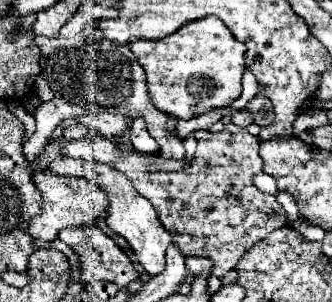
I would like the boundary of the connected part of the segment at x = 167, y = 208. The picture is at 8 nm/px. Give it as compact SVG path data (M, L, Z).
M232 123L225 125L224 129L219 134L211 134L208 130L197 130L195 132L195 140L197 140L197 152L195 152L195 158L191 160L191 166L187 168L187 170L181 170L181 172L153 172L153 174L149 174L149 172L145 172L145 168L151 164L151 162L155 162L155 160L159 160L159 156L157 154L139 154L139 152L133 152L133 154L117 154L119 150L107 140L107 138L97 138L97 140L73 140L68 141L64 144L62 148L63 152L67 156L72 158L87 158L87 160L95 160L95 162L105 162L105 164L109 164L109 166L113 166L115 170L121 170L131 182L133 182L133 186L135 186L135 190L141 194L141 196L145 196L151 204L153 204L153 208L155 208L155 212L157 212L157 216L159 216L159 220L161 220L161 224L163 224L163 228L165 230L169 230L171 232L171 236L173 236L173 244L177 244L179 248L181 248L181 252L185 254L186 257L189 256L203 256L203 258L209 258L211 262L213 262L213 274L217 276L217 278L222 279L223 276L226 275L227 272L233 270L235 268L235 264L239 262L239 258L247 252L247 250L251 250L251 246L255 244L255 242L259 242L259 240L263 240L269 232L273 232L273 230L277 230L277 228L283 228L283 226L287 226L289 222L287 222L287 214L285 214L285 210L283 210L283 206L277 202L277 198L275 196L271 196L271 194L263 194L259 188L255 188L253 186L253 176L257 174L257 172L261 172L261 166L263 166L263 162L261 162L261 157L259 156L259 147L260 147L260 139L258 136L251 135L247 129L240 128Z

